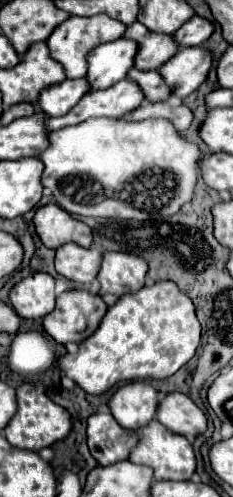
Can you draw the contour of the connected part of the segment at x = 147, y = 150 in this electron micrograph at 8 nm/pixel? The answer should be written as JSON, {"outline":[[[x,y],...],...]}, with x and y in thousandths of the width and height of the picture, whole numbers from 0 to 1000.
{"outline":[[[391,237],[330,254],[262,258],[210,270],[219,294],[167,314],[193,330],[185,374],[236,394],[236,406],[339,435],[502,439],[502,443],[648,443],[717,439],[777,423],[837,390],[837,366],[863,342],[863,302],[785,278],[708,237],[545,245],[494,237]]]}

